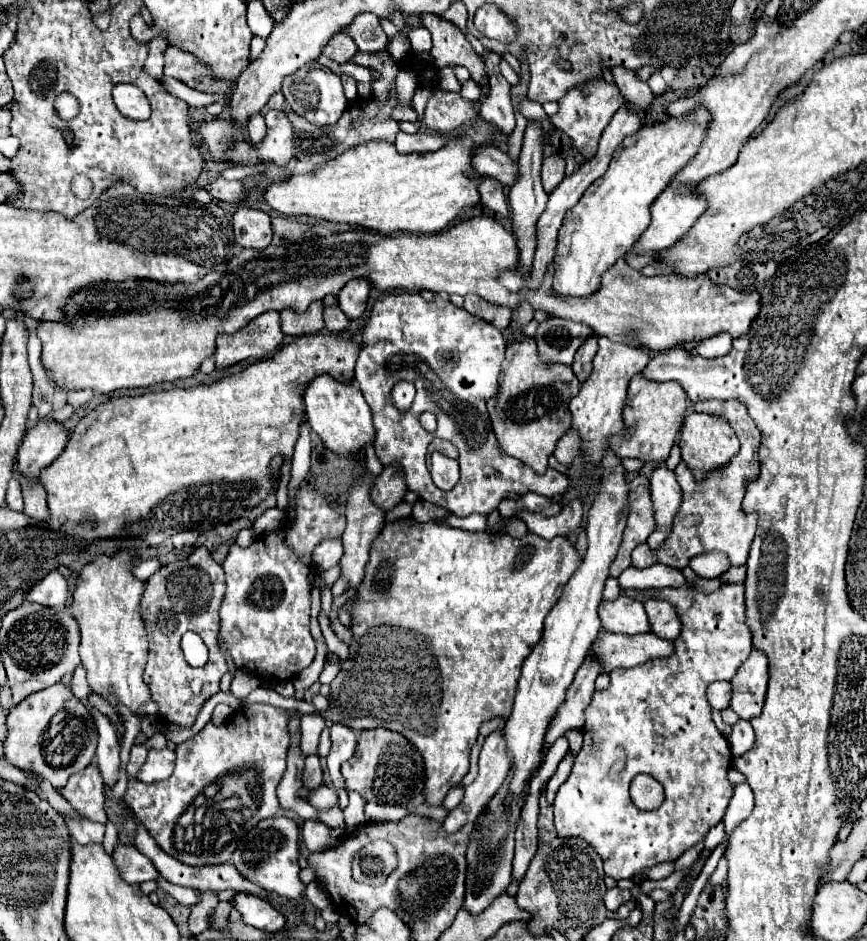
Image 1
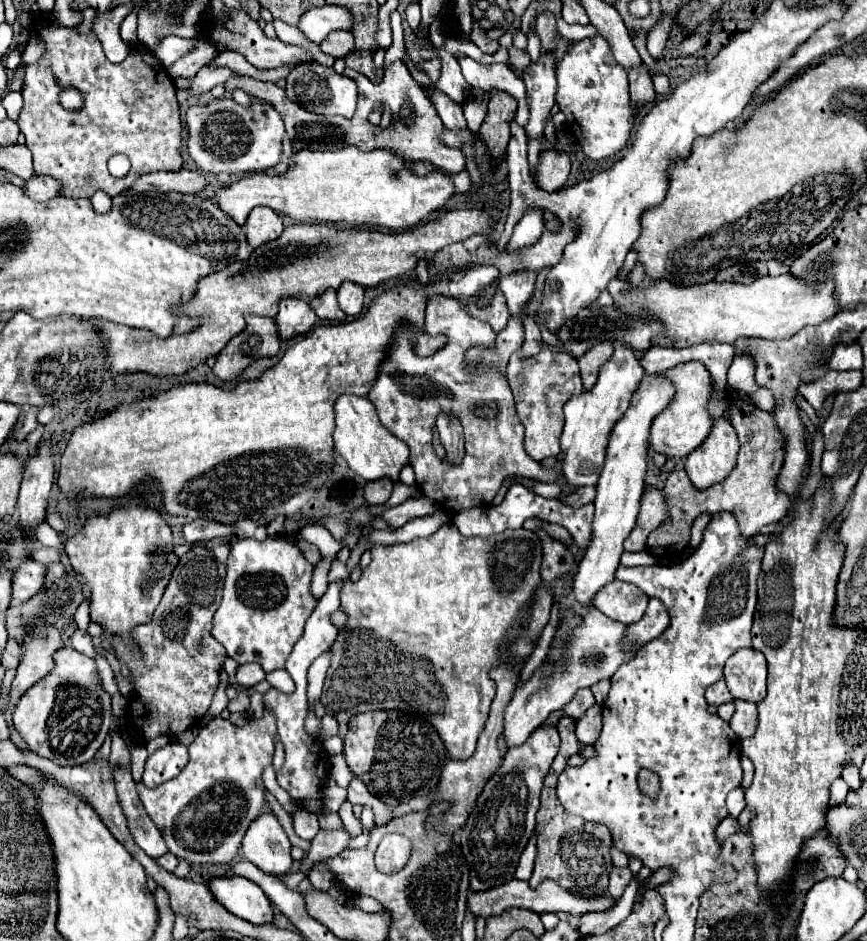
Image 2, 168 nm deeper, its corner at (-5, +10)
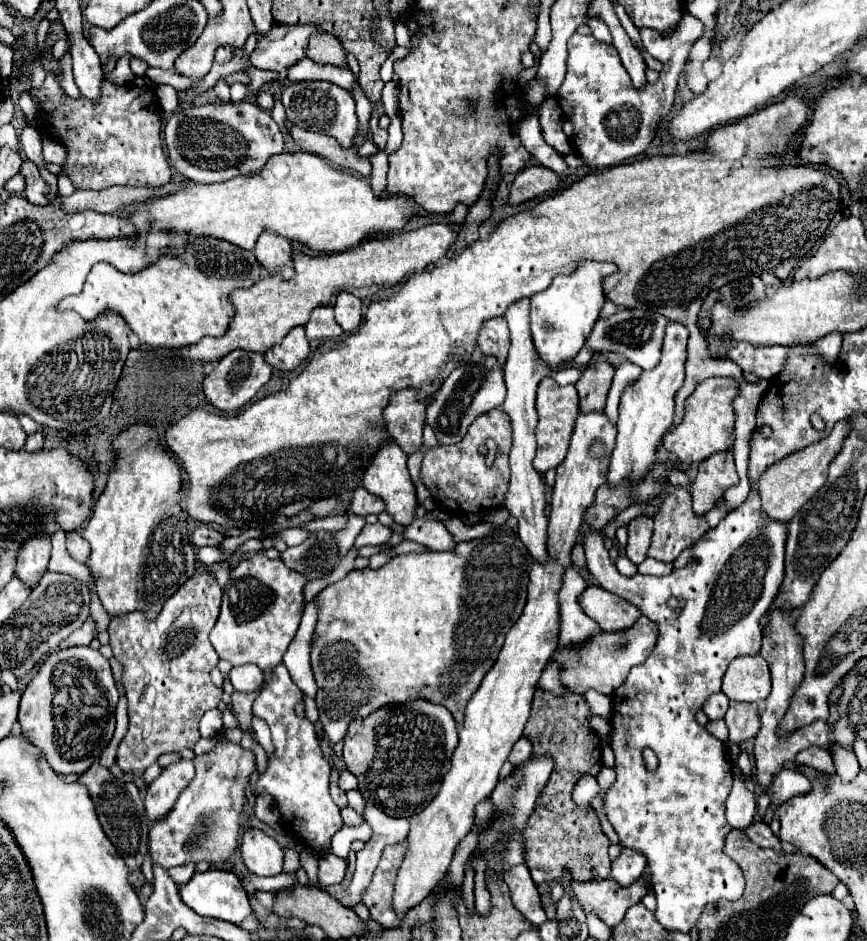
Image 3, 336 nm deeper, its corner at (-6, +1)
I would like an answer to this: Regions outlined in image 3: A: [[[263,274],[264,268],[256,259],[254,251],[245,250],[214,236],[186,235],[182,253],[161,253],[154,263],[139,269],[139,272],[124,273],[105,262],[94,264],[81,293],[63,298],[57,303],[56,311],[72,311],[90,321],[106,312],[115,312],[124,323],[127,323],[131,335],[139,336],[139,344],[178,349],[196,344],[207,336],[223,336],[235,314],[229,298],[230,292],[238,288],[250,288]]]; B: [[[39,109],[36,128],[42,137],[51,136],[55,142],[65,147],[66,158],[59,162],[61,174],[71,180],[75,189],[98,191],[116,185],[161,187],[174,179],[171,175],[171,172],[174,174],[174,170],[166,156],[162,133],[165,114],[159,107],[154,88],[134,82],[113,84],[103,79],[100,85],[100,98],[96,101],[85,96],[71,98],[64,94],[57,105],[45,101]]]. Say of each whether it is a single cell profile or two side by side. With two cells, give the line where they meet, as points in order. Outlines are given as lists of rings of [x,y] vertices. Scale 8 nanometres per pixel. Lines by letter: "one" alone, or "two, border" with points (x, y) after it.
A: one
B: one

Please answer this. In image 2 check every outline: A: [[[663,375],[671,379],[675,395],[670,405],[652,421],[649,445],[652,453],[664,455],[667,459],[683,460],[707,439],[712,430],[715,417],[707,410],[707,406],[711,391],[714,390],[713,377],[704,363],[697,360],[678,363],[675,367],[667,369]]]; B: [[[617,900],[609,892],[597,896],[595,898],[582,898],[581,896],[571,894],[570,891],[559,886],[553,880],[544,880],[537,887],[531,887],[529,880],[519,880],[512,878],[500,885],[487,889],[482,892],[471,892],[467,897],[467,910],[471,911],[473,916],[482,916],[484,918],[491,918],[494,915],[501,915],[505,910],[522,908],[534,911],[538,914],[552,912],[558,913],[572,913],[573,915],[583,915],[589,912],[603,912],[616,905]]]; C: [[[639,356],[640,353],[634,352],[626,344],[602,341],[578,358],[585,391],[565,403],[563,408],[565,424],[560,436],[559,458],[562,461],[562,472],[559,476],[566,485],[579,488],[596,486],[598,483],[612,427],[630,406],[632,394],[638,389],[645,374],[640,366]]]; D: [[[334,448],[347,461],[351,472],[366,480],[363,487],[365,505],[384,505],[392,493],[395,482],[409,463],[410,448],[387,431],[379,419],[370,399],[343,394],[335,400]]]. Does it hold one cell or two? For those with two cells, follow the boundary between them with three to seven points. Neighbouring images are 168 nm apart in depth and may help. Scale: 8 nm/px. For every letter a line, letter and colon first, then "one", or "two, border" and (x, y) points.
A: one
B: one
C: two, border (614, 344), (613, 352), (599, 369), (593, 386), (589, 390), (585, 390)
D: two, border (366, 481), (387, 477), (394, 482)

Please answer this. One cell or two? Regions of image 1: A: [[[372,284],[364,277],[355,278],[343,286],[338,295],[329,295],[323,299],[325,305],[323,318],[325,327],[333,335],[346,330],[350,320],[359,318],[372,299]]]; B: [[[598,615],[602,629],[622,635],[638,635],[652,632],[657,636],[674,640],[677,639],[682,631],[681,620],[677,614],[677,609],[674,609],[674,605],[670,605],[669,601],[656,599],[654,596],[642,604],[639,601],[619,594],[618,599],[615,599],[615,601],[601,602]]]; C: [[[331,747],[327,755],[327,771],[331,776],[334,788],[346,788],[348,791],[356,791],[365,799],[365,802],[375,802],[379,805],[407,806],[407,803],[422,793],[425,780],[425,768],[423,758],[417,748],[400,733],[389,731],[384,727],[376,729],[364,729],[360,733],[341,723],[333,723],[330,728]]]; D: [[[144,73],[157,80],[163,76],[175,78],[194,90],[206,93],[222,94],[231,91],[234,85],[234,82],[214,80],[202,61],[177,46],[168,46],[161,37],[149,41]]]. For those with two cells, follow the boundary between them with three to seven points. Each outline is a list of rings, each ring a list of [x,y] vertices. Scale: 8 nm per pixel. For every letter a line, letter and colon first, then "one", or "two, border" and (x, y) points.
A: two, border (336, 295), (338, 306), (349, 320)
B: two, border (644, 604), (643, 608), (651, 631)
C: two, border (359, 733), (352, 756), (340, 766), (340, 772), (346, 787)
D: two, border (167, 45), (163, 52), (162, 73), (164, 75)

